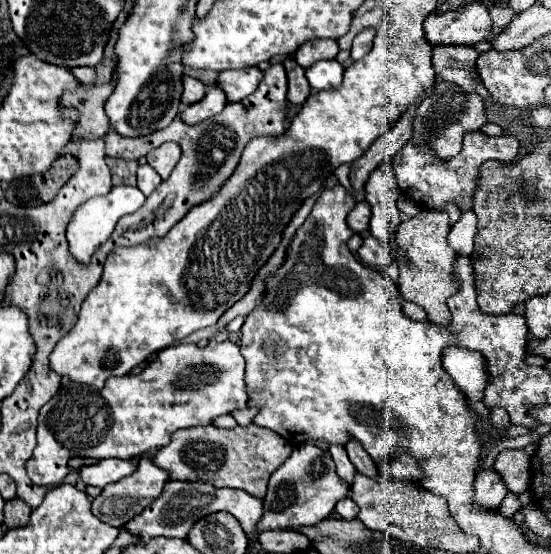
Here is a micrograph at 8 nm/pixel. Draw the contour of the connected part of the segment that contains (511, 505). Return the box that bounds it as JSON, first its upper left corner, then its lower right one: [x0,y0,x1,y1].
[498,492,522,518]

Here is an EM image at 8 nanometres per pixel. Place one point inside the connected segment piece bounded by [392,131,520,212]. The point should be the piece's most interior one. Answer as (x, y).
(431, 182)

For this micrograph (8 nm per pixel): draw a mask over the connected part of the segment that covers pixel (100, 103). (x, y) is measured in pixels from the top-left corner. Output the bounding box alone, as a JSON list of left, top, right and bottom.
[60,82,114,140]

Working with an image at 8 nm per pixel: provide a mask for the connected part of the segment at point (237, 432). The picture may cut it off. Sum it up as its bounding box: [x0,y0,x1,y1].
[154,424,292,498]

